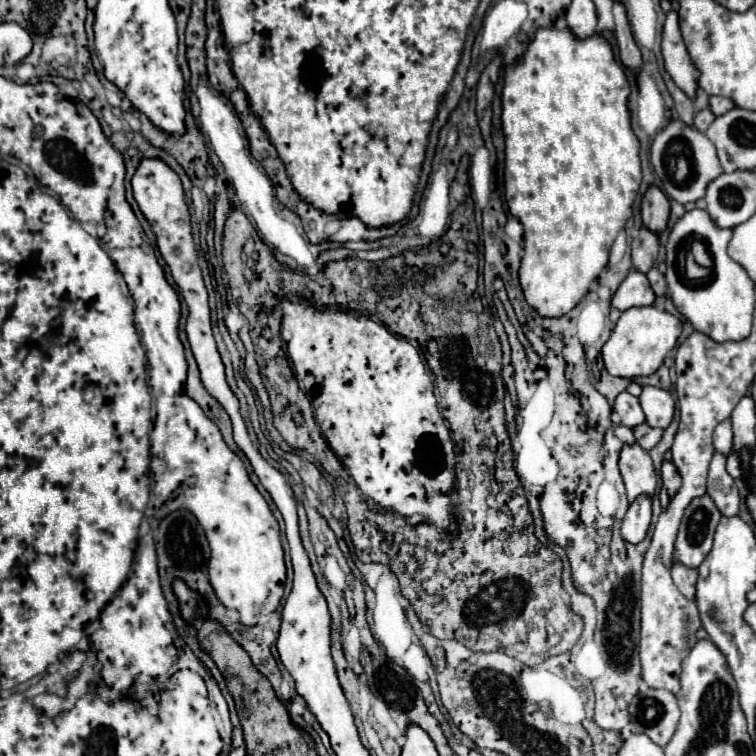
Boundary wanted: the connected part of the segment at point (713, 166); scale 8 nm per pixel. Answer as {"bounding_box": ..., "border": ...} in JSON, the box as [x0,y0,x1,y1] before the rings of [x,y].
{"bounding_box":[651,120,723,204],"border":[[[681,120],[669,122],[667,128],[655,136],[651,144],[651,164],[663,182],[663,190],[681,204],[703,198],[709,182],[723,172],[715,154],[715,146],[709,142],[709,138],[705,138],[705,134],[697,128],[683,124]]]}

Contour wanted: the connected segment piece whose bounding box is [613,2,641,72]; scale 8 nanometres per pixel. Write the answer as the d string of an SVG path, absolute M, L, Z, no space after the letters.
M613 2L613 16L615 16L615 36L617 36L617 44L619 44L621 62L625 66L629 66L633 72L637 72L639 64L641 64L641 52L633 40L631 26L627 20L627 10L621 2Z

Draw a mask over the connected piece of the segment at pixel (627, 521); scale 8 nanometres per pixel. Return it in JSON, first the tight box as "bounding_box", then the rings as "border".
{"bounding_box":[621,494,651,542],"border":[[[641,494],[629,504],[629,510],[621,522],[621,534],[627,542],[641,542],[651,524],[651,496]]]}

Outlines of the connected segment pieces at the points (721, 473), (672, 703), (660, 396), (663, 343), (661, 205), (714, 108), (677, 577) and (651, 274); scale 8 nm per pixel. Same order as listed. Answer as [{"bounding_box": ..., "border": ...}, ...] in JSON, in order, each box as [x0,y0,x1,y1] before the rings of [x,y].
[{"bounding_box":[707,452,741,516],"border":[[[715,452],[709,464],[709,476],[707,476],[707,494],[719,508],[723,516],[733,516],[739,512],[741,496],[735,480],[725,470],[725,456]]]},{"bounding_box":[629,688,679,746],"border":[[[641,688],[633,698],[629,712],[635,732],[647,734],[659,746],[665,746],[677,730],[679,706],[677,698],[667,690]]]},{"bounding_box":[639,386,675,428],"border":[[[643,386],[643,392],[639,396],[641,408],[645,412],[647,424],[657,428],[667,428],[675,414],[675,400],[671,392],[655,386]]]},{"bounding_box":[603,306,681,378],"border":[[[655,306],[629,308],[621,312],[621,318],[615,324],[615,330],[611,332],[611,338],[603,346],[605,368],[611,376],[623,378],[649,376],[663,364],[667,352],[675,348],[679,336],[681,336],[681,320],[675,318],[673,314],[659,310]]]},{"bounding_box":[641,184,669,232],"border":[[[651,184],[647,188],[647,192],[643,194],[641,218],[643,218],[643,224],[649,226],[649,230],[653,230],[653,232],[661,232],[667,228],[669,200],[667,200],[665,192],[655,184]]]},{"bounding_box":[709,96,733,116],"border":[[[709,96],[709,106],[711,106],[711,112],[715,116],[721,116],[733,108],[733,102],[729,98],[723,98],[723,96]]]},{"bounding_box":[673,564,697,600],"border":[[[673,564],[673,582],[679,588],[679,592],[689,598],[695,600],[695,586],[697,586],[697,570],[689,570],[681,564]]]},{"bounding_box":[647,266,667,296],"border":[[[653,266],[649,272],[647,272],[647,278],[651,282],[651,288],[657,296],[665,296],[667,294],[667,282],[665,282],[665,276]]]}]

